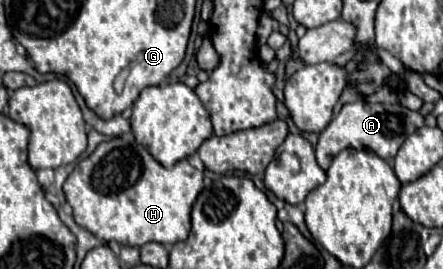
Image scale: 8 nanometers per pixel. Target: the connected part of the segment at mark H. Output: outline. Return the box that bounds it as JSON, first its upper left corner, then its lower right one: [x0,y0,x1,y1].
[63,135,204,247]

